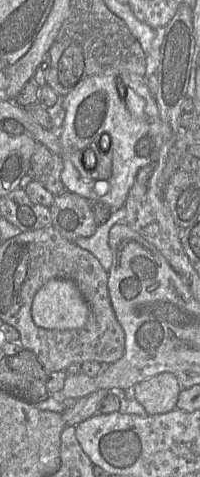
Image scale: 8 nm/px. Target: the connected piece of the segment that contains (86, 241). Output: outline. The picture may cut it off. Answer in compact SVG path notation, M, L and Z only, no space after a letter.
M125 205L119 210L112 212L110 218L101 225L97 226L95 233L90 237L78 237L75 243L91 252L100 262L102 267L108 271L113 262L113 256L108 244L109 231L118 222L125 222Z

